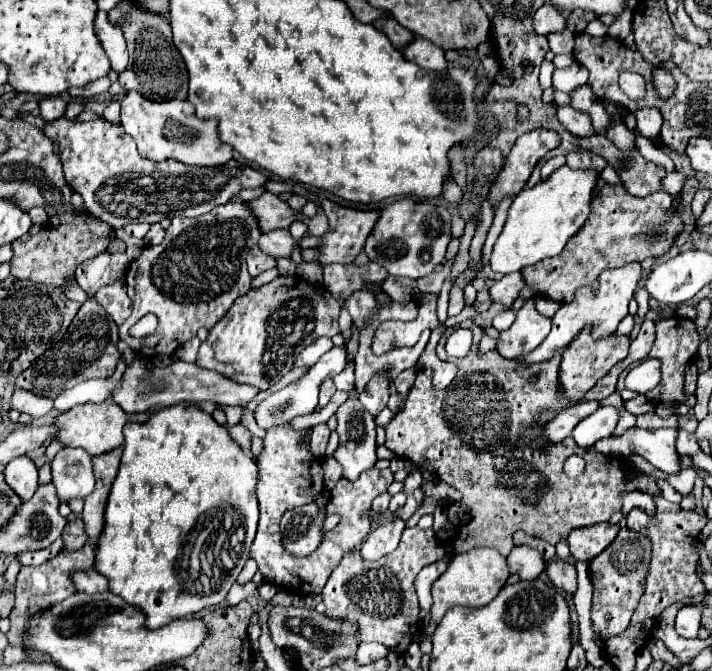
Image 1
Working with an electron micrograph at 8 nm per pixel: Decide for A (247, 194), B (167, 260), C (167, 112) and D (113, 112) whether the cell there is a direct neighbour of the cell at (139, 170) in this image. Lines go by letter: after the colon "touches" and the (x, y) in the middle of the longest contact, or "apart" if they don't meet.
A: touches (243, 188)
B: touches (200, 214)
C: touches (170, 158)
D: touches (109, 121)

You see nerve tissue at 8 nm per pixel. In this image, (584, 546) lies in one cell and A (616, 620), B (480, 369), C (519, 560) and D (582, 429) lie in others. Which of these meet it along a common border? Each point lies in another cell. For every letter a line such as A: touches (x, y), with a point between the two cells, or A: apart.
A: touches (605, 547)
B: touches (586, 526)
C: apart
D: apart

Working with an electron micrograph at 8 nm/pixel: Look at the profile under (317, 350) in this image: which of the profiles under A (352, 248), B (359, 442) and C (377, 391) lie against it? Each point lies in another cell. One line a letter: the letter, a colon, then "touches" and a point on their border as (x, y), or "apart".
A: apart
B: apart
C: apart

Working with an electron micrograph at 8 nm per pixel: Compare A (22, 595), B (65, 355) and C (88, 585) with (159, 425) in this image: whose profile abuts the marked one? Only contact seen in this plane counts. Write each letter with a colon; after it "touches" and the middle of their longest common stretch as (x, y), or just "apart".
A: touches (94, 556)
B: apart
C: touches (103, 576)

